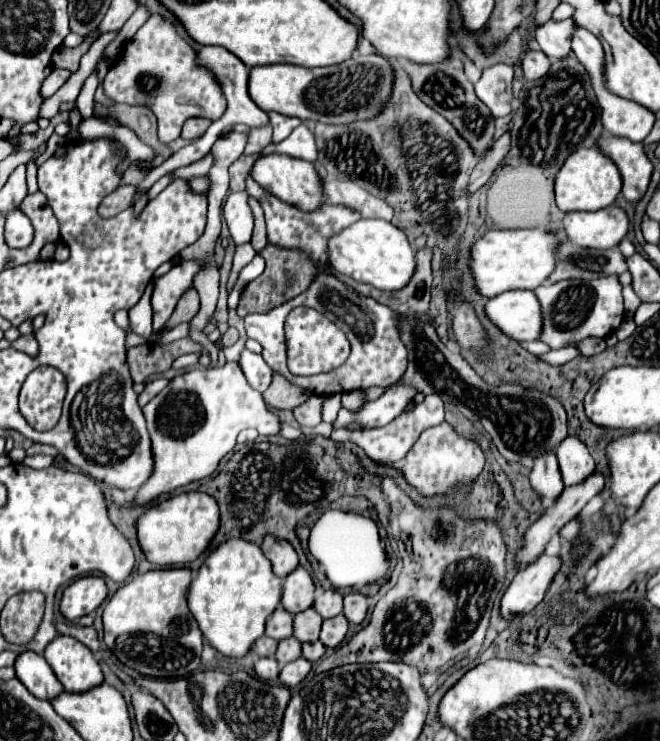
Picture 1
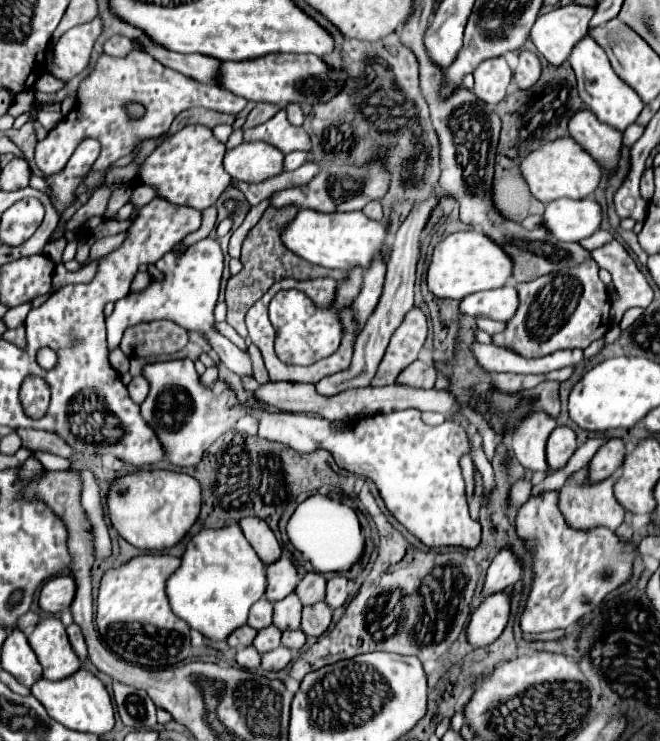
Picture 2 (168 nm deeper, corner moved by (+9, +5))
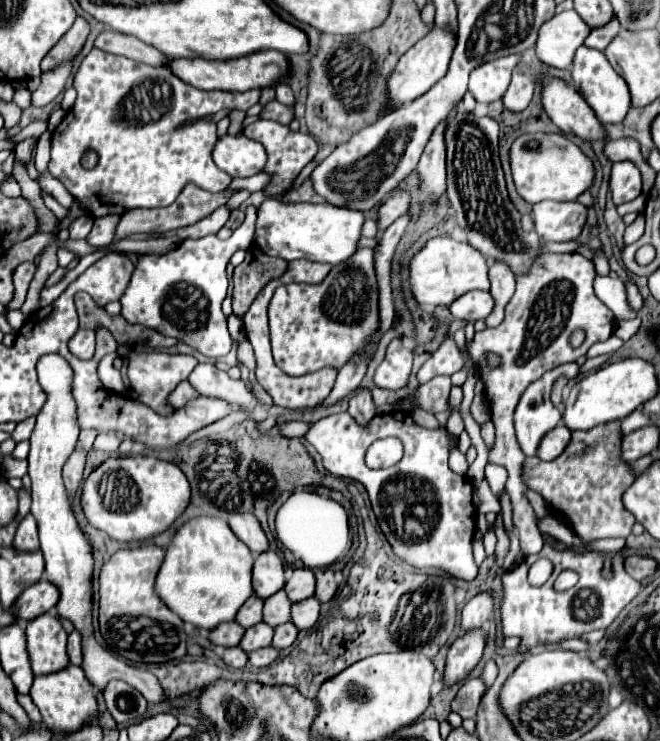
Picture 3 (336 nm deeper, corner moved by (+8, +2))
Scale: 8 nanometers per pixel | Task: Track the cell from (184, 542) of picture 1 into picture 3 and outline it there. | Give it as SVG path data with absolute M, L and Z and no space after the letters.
M111 458L83 482L81 506L85 518L109 534L109 538L131 544L165 532L189 506L191 486L187 476L171 462L157 458Z

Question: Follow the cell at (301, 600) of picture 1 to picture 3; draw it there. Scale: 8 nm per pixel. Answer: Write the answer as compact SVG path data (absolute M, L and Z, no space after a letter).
M267 550L257 556L253 566L255 594L259 598L269 598L285 588L285 566L275 550Z

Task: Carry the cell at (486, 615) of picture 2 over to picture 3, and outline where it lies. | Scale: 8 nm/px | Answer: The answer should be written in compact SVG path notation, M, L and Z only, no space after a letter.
M475 628L467 630L451 644L445 666L445 684L455 684L463 680L477 666L477 662L483 656L485 642L487 642L487 632Z

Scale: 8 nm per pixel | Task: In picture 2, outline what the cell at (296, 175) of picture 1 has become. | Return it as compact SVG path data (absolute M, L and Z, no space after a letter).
M262 141L240 143L234 149L228 149L224 155L224 169L236 181L246 183L260 183L282 173L284 155Z

